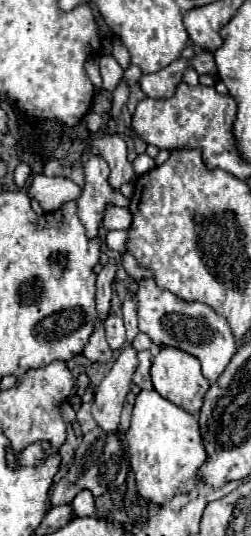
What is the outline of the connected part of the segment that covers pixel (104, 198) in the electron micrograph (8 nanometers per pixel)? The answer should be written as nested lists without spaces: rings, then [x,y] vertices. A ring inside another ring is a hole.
[[[89,155],[87,163],[85,163],[85,187],[83,187],[83,195],[77,199],[77,205],[79,205],[79,219],[81,223],[85,225],[87,229],[87,235],[89,237],[95,237],[97,231],[99,231],[99,223],[103,219],[103,209],[113,203],[113,205],[129,205],[129,199],[125,199],[121,193],[115,193],[109,183],[107,183],[107,177],[109,177],[109,167],[107,167],[107,161],[101,157],[101,155]]]

